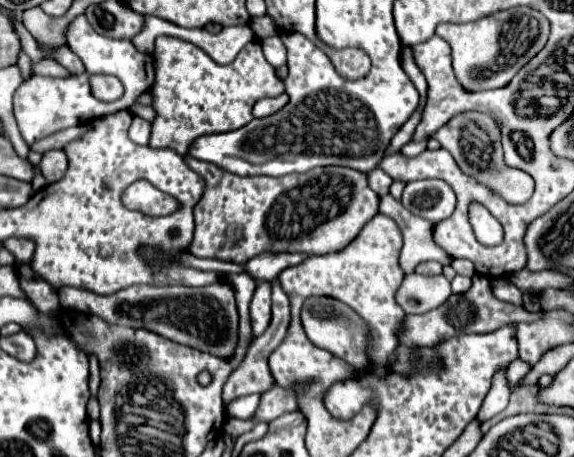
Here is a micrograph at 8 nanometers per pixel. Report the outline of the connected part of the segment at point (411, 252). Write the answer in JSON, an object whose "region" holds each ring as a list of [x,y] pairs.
{"region":[[[393,181],[390,194],[379,199],[379,212],[389,215],[397,221],[403,236],[403,251],[401,251],[401,269],[405,273],[413,273],[415,265],[421,261],[439,261],[441,265],[449,265],[451,257],[433,243],[433,223],[423,221],[421,217],[409,213],[397,199],[401,197],[405,183]]]}

